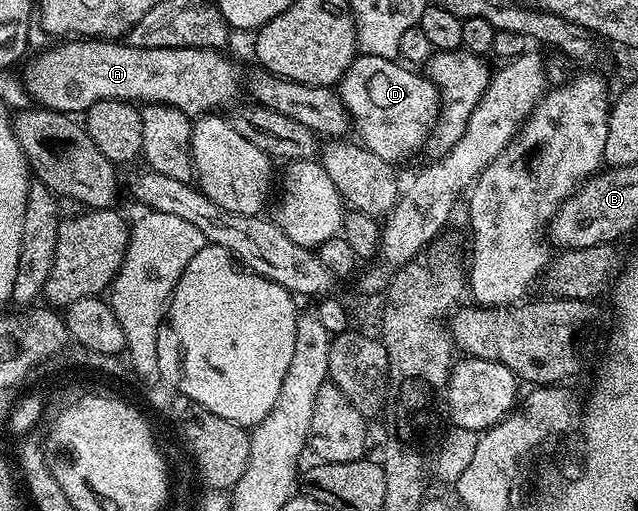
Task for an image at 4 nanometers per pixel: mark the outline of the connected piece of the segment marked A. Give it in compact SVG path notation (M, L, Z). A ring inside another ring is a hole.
M75 37L70 41L63 41L60 47L54 45L48 46L40 55L42 55L31 67L28 75L25 75L25 86L34 102L40 108L47 108L51 111L60 111L66 113L86 113L97 101L102 99L123 99L127 103L136 105L146 105L148 103L164 103L170 107L181 109L186 115L198 117L208 113L218 112L219 107L230 108L236 102L235 98L239 95L239 71L235 68L235 63L229 56L223 55L222 50L209 47L133 47L126 41L108 41L102 37Z

